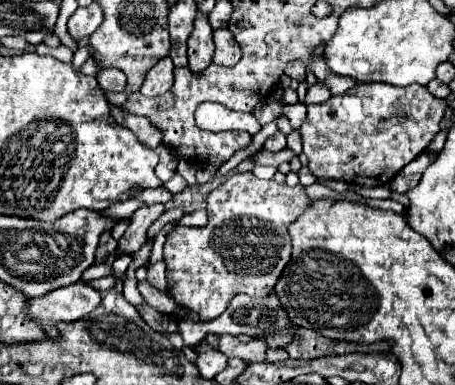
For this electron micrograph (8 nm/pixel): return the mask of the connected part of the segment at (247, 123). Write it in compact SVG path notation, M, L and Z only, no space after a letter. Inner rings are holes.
M204 102L195 111L195 121L198 127L211 132L248 131L250 135L258 133L262 125L252 113L230 111L218 103Z

